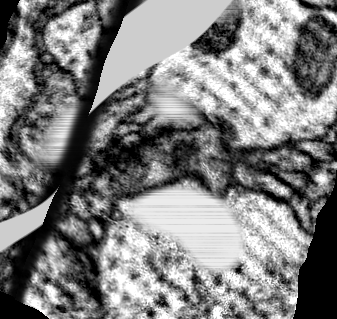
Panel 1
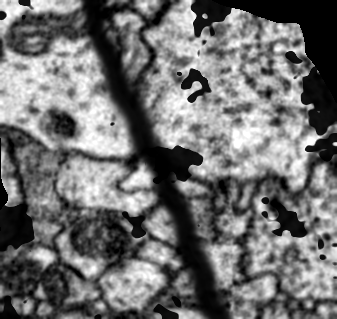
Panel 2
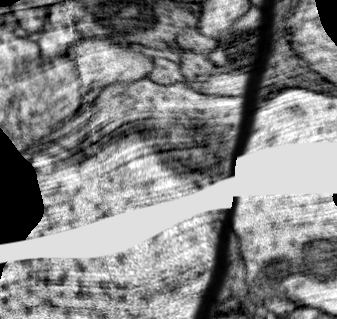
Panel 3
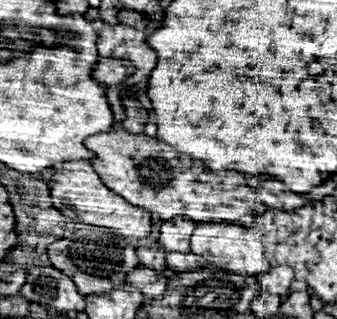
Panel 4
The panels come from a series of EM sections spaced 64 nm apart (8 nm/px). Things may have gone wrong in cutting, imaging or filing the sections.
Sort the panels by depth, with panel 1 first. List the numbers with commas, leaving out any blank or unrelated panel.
1, 2, 3, 4

